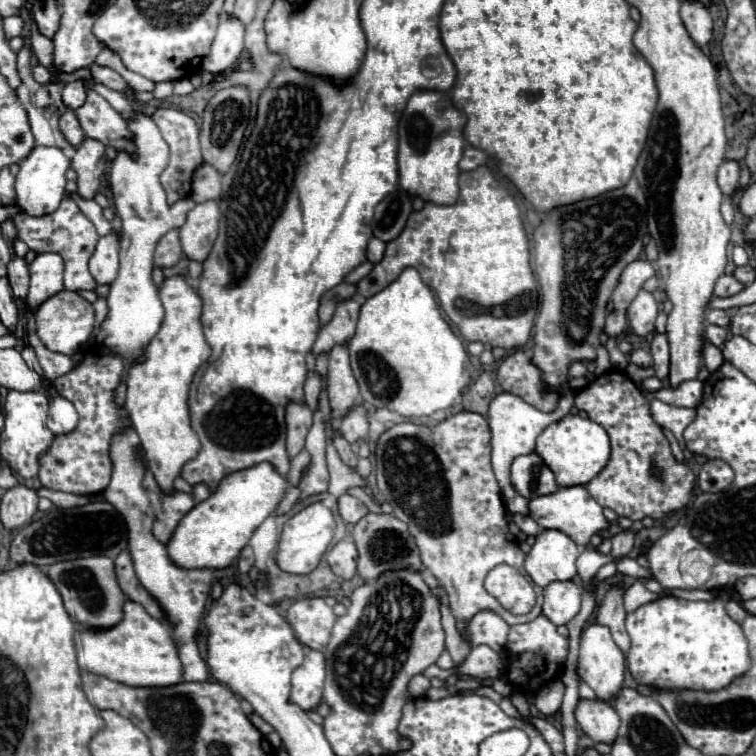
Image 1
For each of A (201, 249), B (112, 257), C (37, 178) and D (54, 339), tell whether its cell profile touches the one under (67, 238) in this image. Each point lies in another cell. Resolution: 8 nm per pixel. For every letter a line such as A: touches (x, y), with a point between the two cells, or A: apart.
A: apart
B: touches (90, 259)
C: touches (43, 214)
D: touches (70, 290)

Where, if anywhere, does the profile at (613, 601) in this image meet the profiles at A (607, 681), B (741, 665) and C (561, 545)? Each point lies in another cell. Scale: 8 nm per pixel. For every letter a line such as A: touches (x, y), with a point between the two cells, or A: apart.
A: touches (612, 636)
B: touches (627, 633)
C: apart

